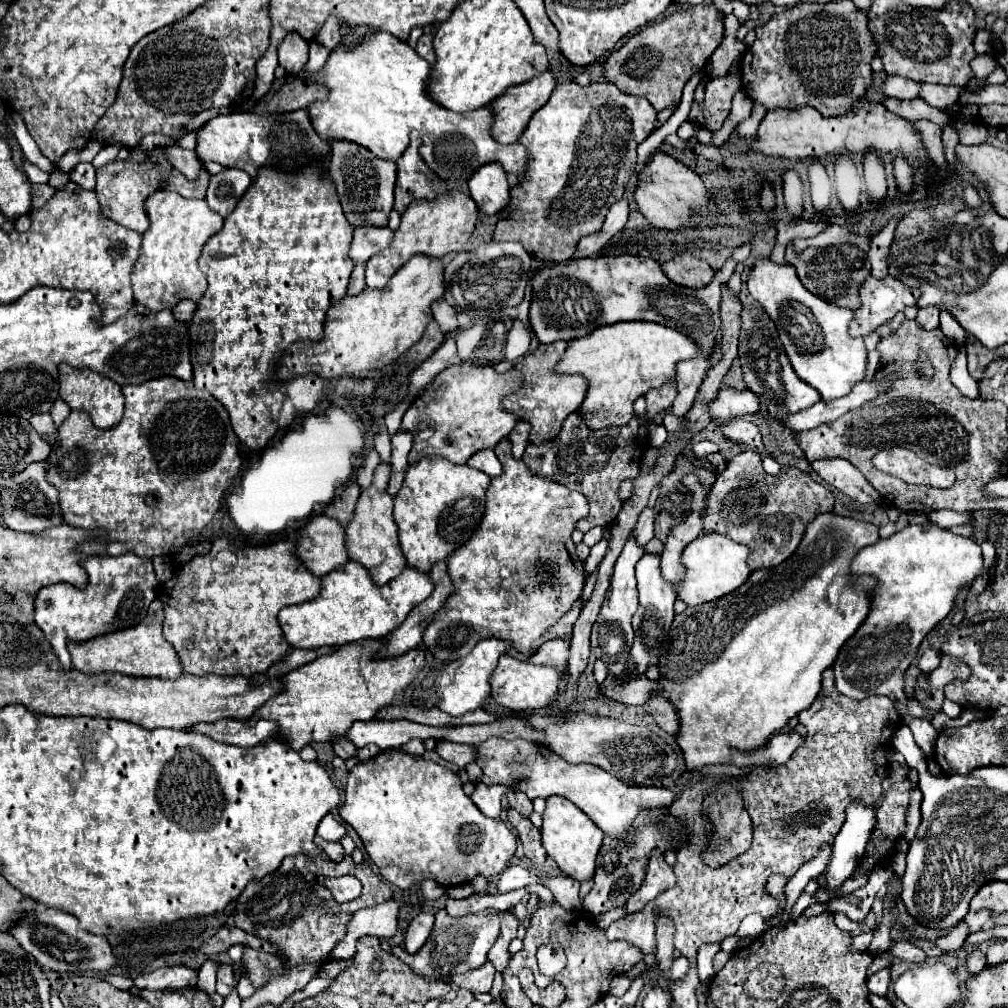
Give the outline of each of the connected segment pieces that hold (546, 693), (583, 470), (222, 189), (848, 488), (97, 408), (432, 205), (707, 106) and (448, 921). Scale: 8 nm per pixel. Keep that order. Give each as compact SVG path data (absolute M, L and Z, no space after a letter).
M508 654L500 656L498 668L492 676L492 698L512 710L512 712L526 712L526 710L542 710L556 700L558 694L558 672L552 666L534 666L522 660L516 660Z
M662 386L656 390L650 390L646 396L646 412L642 416L636 416L626 426L610 426L602 430L592 430L586 426L580 412L568 414L568 418L562 424L560 436L542 444L530 444L522 456L522 460L528 464L528 468L534 470L534 474L560 482L572 490L578 490L586 496L590 514L588 518L578 522L580 532L588 532L594 526L608 528L616 520L620 512L620 498L616 498L616 490L620 480L634 478L640 472L640 462L644 458L644 452L648 450L648 430L654 418L662 416L664 412L670 412L670 406L676 398L676 386Z
M226 168L220 174L210 176L206 202L214 212L226 218L236 208L238 200L244 196L250 184L252 184L252 178L244 174L244 170L236 172L232 168Z
M832 458L832 460L816 460L812 462L812 468L818 472L822 480L826 480L830 486L838 488L852 500L860 504L874 504L882 496L874 490L874 486L868 484L868 480L858 472L856 466L852 466L844 458Z
M60 364L60 398L72 408L72 410L84 410L90 414L92 422L98 428L112 428L116 422L122 418L122 408L124 408L124 396L122 390L116 382L110 378L96 374L92 370L82 370L82 368L72 368L68 364Z
M460 190L446 192L434 200L412 202L402 214L402 222L400 228L394 232L392 244L366 262L366 284L372 288L382 288L392 278L392 274L414 254L444 258L446 254L462 252L476 228L476 220L478 220L478 208L474 200Z
M726 74L724 78L710 80L706 84L704 108L698 108L694 104L688 120L690 122L698 120L702 124L702 128L708 128L710 132L720 130L722 122L726 120L726 116L730 112L730 102L732 102L732 96L736 94L736 90L740 90L740 78L732 78L730 74Z
M442 908L436 912L434 930L432 930L428 942L420 948L420 952L406 954L398 946L392 946L392 954L396 954L404 964L408 964L420 976L446 980L452 974L480 968L488 960L486 954L492 948L492 942L496 942L498 932L500 932L500 922L496 922L496 910L492 910L492 914L478 912L478 914L466 914L460 918L452 918Z

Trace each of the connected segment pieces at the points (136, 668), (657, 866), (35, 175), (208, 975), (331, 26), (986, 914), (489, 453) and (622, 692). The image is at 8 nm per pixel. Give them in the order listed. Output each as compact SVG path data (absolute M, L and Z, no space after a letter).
M160 600L150 604L148 616L126 630L118 630L112 634L104 634L100 638L92 638L82 644L70 644L72 666L84 674L100 674L100 672L120 672L126 676L148 676L148 678L162 678L162 680L176 680L182 674L182 664L172 650L174 646L162 634L164 610Z
M656 848L650 854L648 860L648 872L646 878L642 882L642 886L628 898L626 902L626 914L634 914L638 910L642 910L650 900L654 900L660 892L672 888L676 882L676 874L674 868L666 864L664 854Z
M22 158L22 164L24 164L24 168L28 168L28 178L30 178L32 184L46 184L46 182L50 180L50 174L48 174L48 172L40 170L40 168L34 166L32 162L28 162L26 158Z
M206 960L198 972L198 988L204 990L206 994L212 995L216 992L216 964L218 962L212 962L212 960Z
M330 18L330 20L322 26L320 34L318 34L314 40L320 42L322 46L326 46L328 50L334 50L334 44L340 42L340 34L338 34L338 22L336 22L336 18Z
M982 909L978 912L969 911L965 916L965 923L968 925L969 933L974 933L983 928L986 920L991 918L989 910Z
M480 450L480 454L476 454L476 458L468 460L468 466L486 472L490 478L496 478L502 474L502 464L496 458L494 450Z
M608 676L604 680L604 684L600 684L602 688L606 688L606 694L610 698L614 698L616 702L622 702L622 704L638 704L638 706L644 706L652 694L656 692L662 692L662 686L654 680L648 680L644 676L640 678L634 678L630 682L624 682L620 686L614 684L614 680Z

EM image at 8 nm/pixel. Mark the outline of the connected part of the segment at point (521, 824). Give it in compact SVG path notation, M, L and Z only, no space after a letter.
M514 808L508 810L508 822L518 830L518 838L522 842L526 858L530 858L538 866L544 864L546 852L544 852L544 846L542 846L540 830L534 828L534 824L528 818L524 818L520 812L516 812Z

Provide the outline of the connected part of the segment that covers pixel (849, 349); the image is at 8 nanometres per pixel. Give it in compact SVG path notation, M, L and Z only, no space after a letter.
M756 258L748 278L748 292L764 306L776 324L780 342L798 378L816 388L824 402L842 398L856 382L864 380L868 366L864 338L854 338L848 334L854 310L832 306L816 298L802 286L792 264L780 266L770 258Z

